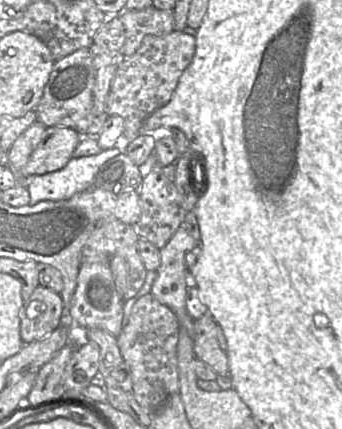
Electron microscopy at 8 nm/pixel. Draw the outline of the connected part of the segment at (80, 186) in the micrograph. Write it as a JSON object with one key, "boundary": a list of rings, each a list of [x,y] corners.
{"boundary":[[[117,142],[115,147],[102,150],[98,154],[72,158],[61,170],[29,177],[23,182],[30,195],[29,205],[35,205],[36,203],[45,200],[67,200],[76,193],[91,189],[94,185],[94,181],[100,167],[109,159],[119,155],[123,151],[125,152],[125,150],[126,146],[123,146],[120,142]]]}

